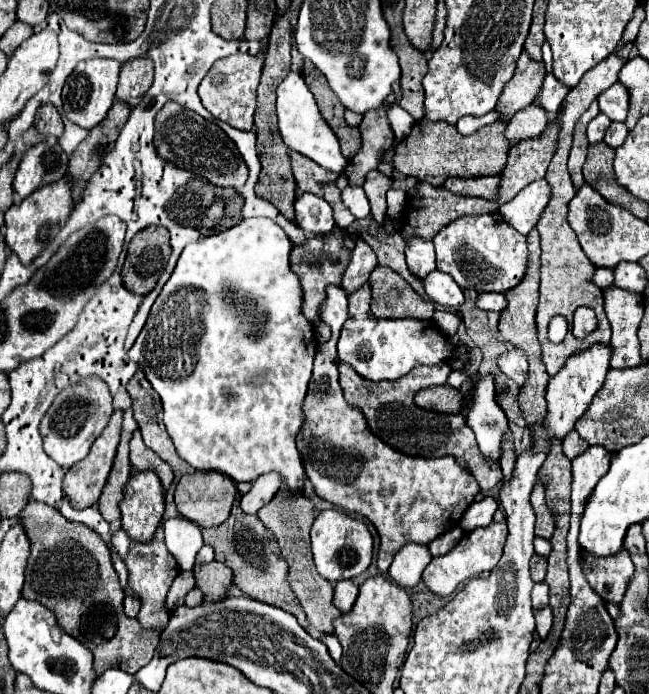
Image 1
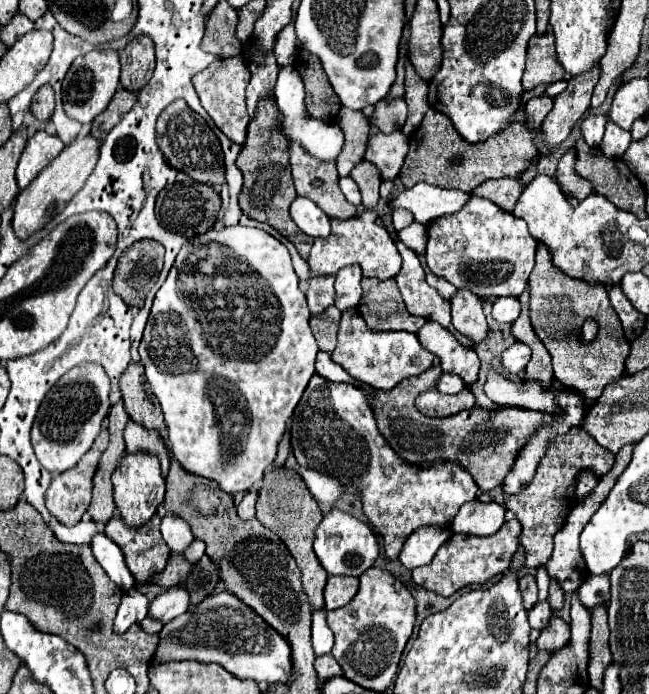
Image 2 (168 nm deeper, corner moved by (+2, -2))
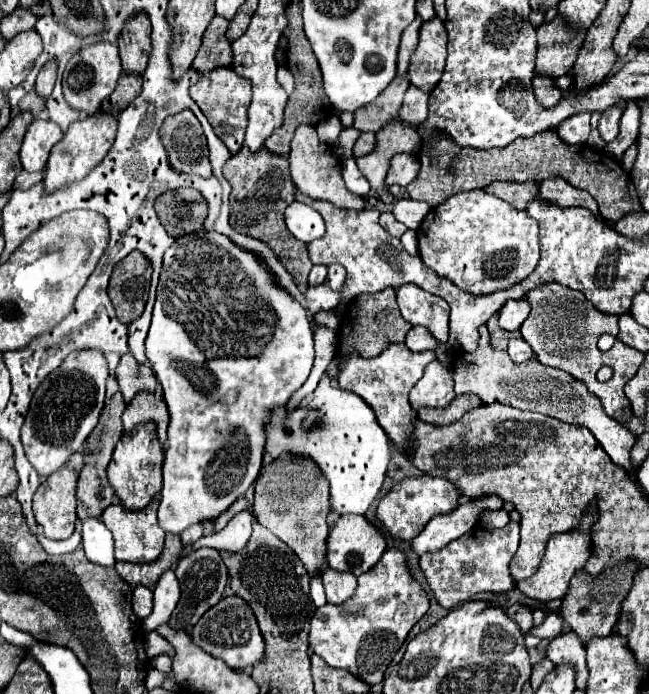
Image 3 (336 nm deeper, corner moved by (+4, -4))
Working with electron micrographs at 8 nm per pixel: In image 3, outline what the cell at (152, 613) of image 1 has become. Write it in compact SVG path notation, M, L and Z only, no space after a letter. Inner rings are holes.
M153 498L145 508L141 510L127 510L121 502L115 502L103 510L103 524L111 530L115 540L115 560L121 562L133 562L133 564L145 564L155 562L163 550L165 532L161 530L157 522L157 506L159 498Z

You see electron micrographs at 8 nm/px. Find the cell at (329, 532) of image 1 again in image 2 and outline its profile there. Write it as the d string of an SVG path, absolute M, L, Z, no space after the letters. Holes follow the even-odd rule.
M331 510L323 516L323 520L315 530L313 550L321 566L327 570L327 574L339 574L339 576L361 576L365 570L373 566L375 558L379 556L379 544L373 530L365 522L341 510Z

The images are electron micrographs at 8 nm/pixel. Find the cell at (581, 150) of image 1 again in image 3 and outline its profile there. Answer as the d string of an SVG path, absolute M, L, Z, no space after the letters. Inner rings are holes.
M547 178L539 186L539 194L543 202L549 202L561 208L587 208L593 212L593 216L599 216L599 208L593 196L585 190L579 190L567 184L563 178Z

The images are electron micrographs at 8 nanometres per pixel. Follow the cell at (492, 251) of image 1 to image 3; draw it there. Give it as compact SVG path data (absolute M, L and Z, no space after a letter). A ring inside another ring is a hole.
M485 190L453 194L453 198L447 198L441 206L431 208L417 230L417 240L419 256L425 262L425 266L435 270L439 276L449 278L455 286L471 294L489 294L495 290L511 288L525 280L539 262L537 222L525 210L517 210L501 198L487 194Z

